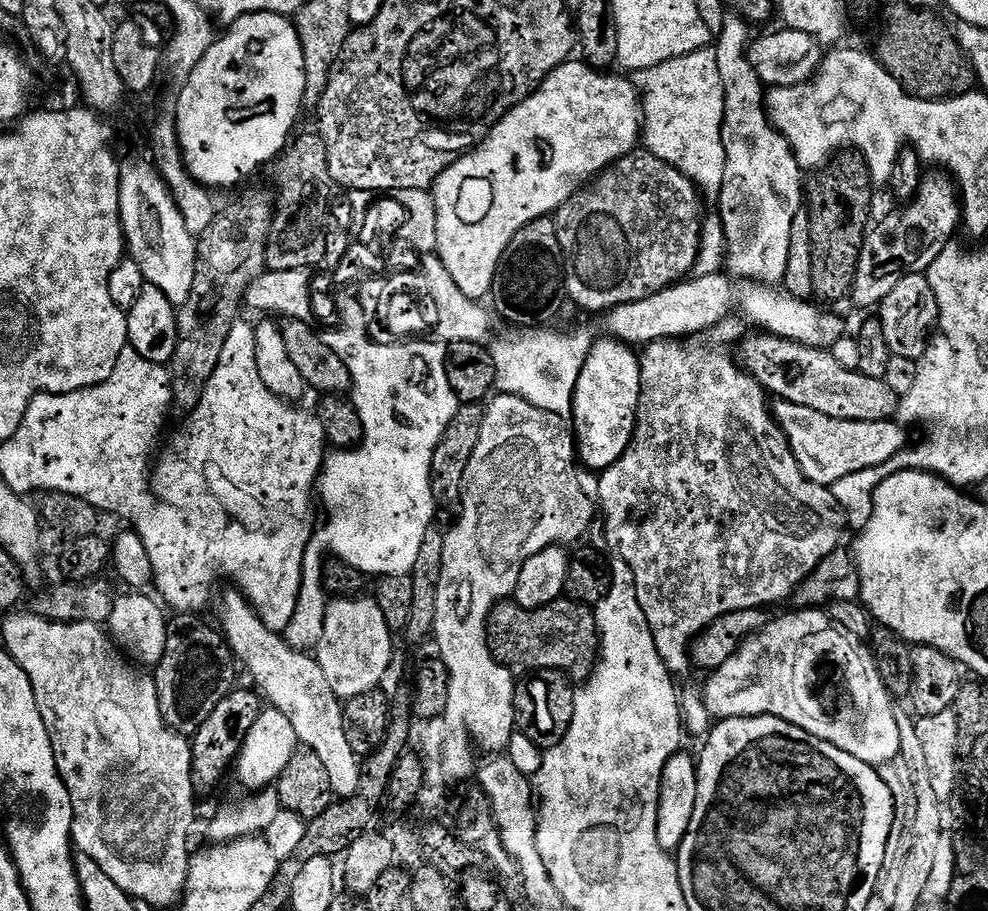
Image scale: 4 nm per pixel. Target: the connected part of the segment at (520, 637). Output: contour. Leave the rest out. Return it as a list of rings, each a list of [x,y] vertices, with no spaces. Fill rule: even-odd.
[[[561,598],[544,608],[523,608],[514,602],[501,602],[488,616],[488,645],[497,662],[514,674],[558,670],[573,681],[584,682],[595,672],[600,658],[600,631],[596,629],[595,611],[577,600]]]

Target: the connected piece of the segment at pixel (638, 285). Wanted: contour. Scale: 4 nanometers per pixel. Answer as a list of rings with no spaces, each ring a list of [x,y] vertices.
[[[623,156],[615,164],[608,165],[554,213],[558,242],[564,255],[567,299],[588,312],[604,314],[610,308],[650,298],[650,294],[658,294],[671,284],[679,284],[691,273],[699,256],[701,225],[706,215],[705,209],[700,209],[700,189],[674,166],[656,160],[655,172],[648,168],[649,157],[639,156]]]

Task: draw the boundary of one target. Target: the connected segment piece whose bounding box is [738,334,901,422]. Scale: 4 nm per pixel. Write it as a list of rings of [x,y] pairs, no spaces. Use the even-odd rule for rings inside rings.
[[[756,334],[760,336],[745,335],[739,341],[739,363],[745,372],[749,372],[759,384],[786,404],[810,406],[810,410],[818,410],[818,414],[826,414],[826,418],[838,418],[850,422],[882,422],[892,420],[899,410],[901,397],[887,385],[885,379],[866,378],[856,370],[846,370],[842,362],[833,358],[831,351],[822,348],[811,348],[793,340],[784,340],[780,336],[771,334]]]

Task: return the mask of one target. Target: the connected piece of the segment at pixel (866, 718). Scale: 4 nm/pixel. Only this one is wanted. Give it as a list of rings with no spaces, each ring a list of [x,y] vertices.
[[[792,610],[789,616],[780,616],[777,620],[775,617],[768,627],[748,637],[744,645],[733,656],[726,658],[726,662],[722,662],[722,666],[718,666],[716,671],[711,673],[707,679],[704,688],[702,687],[704,705],[709,714],[717,721],[729,720],[730,718],[750,718],[751,716],[773,716],[774,718],[782,718],[786,722],[806,730],[806,734],[810,734],[814,738],[822,738],[822,742],[830,742],[830,746],[838,746],[838,750],[846,750],[846,754],[854,754],[854,758],[873,766],[888,764],[892,759],[895,761],[899,757],[899,732],[895,717],[898,708],[878,674],[878,666],[871,654],[869,645],[858,637],[854,637],[853,634],[847,633],[842,625],[831,619],[827,611]]]

